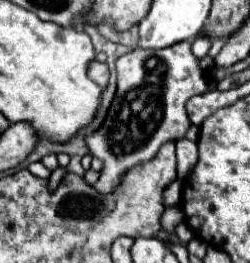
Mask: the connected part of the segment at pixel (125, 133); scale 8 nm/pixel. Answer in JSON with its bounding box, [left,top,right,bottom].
[87,41,209,195]

